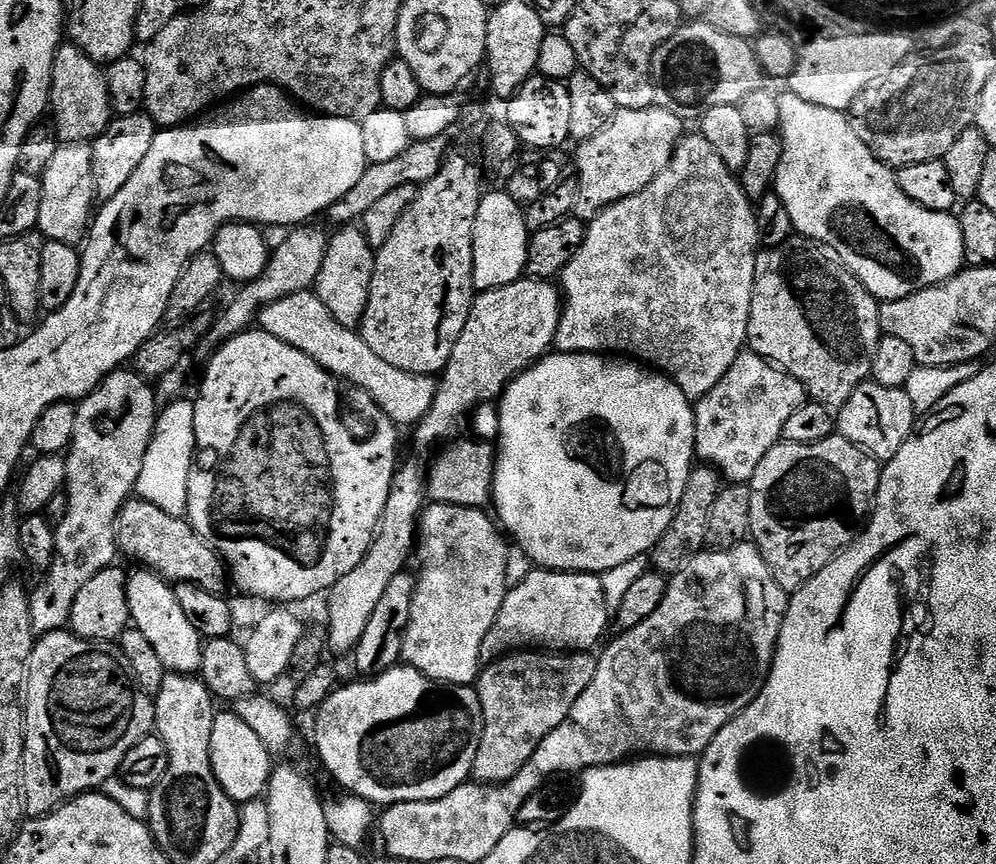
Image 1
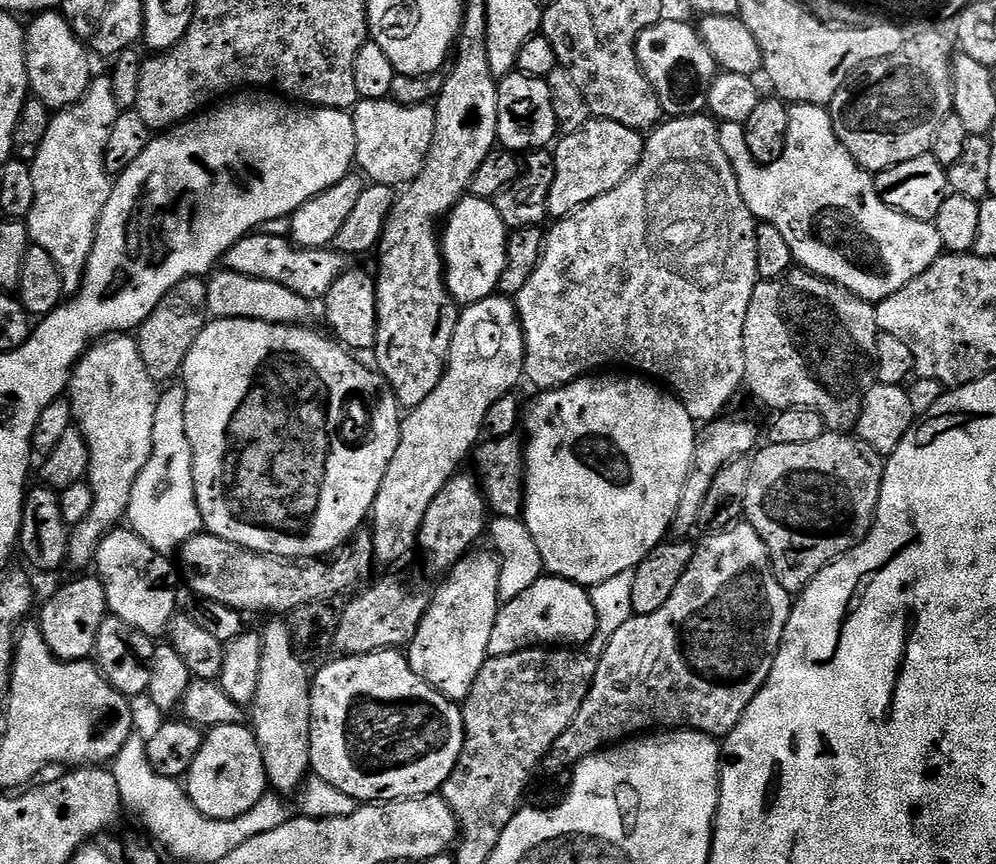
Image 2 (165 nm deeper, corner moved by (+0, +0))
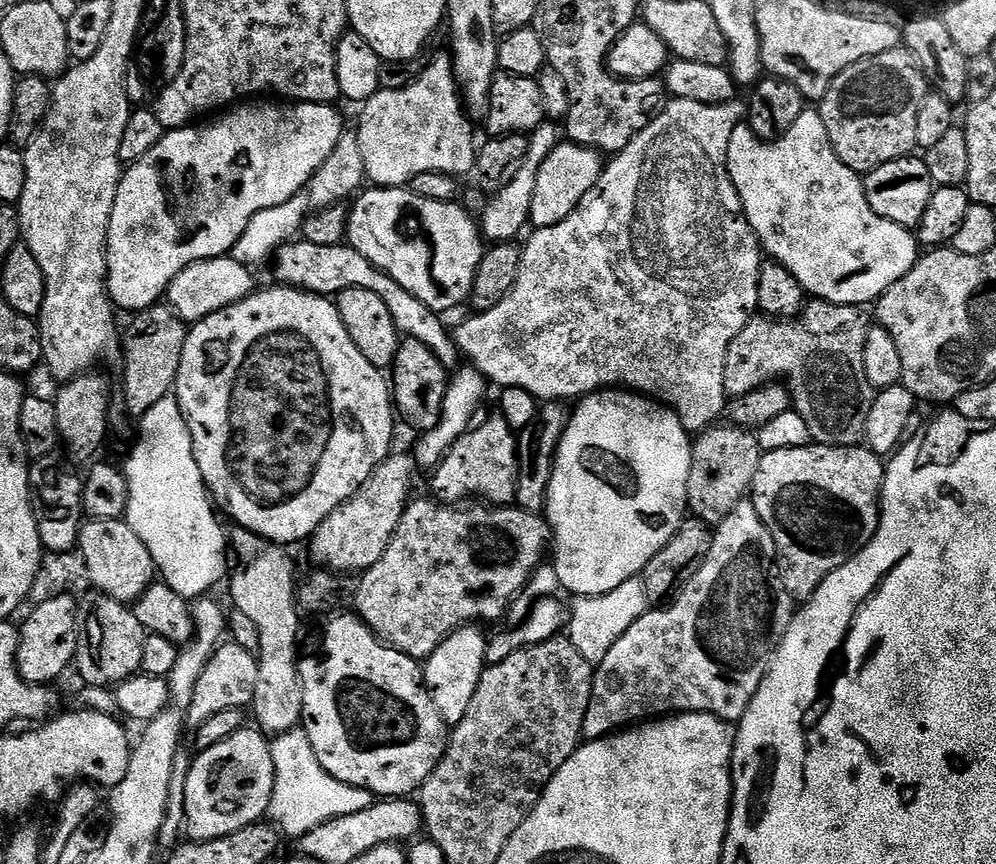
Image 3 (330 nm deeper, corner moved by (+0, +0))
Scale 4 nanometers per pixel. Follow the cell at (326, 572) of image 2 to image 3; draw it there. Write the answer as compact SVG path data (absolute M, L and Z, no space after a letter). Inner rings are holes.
M397 451L389 454L378 467L366 478L366 482L334 514L322 522L322 526L310 537L312 544L313 565L329 572L341 574L362 574L382 554L402 522L402 514L410 503L408 491L412 488L412 479L418 473L418 465L411 455Z

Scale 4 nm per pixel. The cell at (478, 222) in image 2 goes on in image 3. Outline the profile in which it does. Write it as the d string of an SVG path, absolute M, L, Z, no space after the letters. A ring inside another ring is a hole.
M372 186L361 191L351 205L346 240L430 310L447 314L471 297L474 274L486 251L477 221L459 206L420 197L408 186Z

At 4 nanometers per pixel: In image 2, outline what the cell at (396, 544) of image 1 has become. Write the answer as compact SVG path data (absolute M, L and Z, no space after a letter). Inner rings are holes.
M493 294L479 300L477 304L467 305L460 313L460 321L450 342L448 363L444 366L444 373L434 394L430 394L426 402L411 409L401 419L398 450L394 450L394 458L390 458L386 478L370 513L370 535L375 544L377 565L396 564L411 548L413 551L417 547L422 518L426 518L430 502L438 498L438 490L442 490L442 486L446 486L446 482L450 482L450 478L461 471L460 463L467 456L469 459L481 443L486 413L490 406L494 406L498 398L509 395L513 391L512 387L523 376L524 331L520 325L520 317L516 315L515 303L503 294Z

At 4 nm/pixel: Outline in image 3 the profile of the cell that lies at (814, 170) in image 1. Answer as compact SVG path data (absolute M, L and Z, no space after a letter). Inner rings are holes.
M805 110L781 140L759 140L747 123L740 123L734 134L730 134L728 169L744 207L744 217L760 241L761 249L786 266L809 297L831 304L868 306L916 265L915 235L870 210L863 179L838 158L819 111Z

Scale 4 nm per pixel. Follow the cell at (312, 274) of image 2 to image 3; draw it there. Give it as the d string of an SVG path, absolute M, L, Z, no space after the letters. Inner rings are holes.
M298 240L284 244L279 249L274 258L275 264L279 283L287 287L300 288L305 292L330 298L343 289L360 288L373 291L389 307L391 317L394 318L395 326L401 335L426 345L449 372L457 371L461 367L462 354L456 346L451 331L444 326L443 317L418 301L418 298L414 298L408 290L399 286L394 278L378 270L351 245L319 246L305 240Z

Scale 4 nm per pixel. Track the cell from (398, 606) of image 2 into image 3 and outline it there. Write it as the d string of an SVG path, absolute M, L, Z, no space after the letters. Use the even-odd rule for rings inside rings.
M435 498L427 499L413 499L405 508L402 514L402 522L398 522L398 530L394 534L390 546L386 546L386 554L382 554L382 558L378 558L378 562L374 562L374 566L367 568L359 577L354 601L355 615L359 616L368 629L376 635L377 641L387 644L390 648L397 648L402 654L406 654L417 662L427 660L430 654L434 654L434 650L438 650L440 643L461 626L472 626L480 622L476 620L501 619L503 621L507 617L508 608L514 602L516 595L528 585L528 579L536 573L537 568L541 567L543 560L540 559L543 556L545 559L546 549L550 544L550 525L547 519L535 512L527 512L525 508L519 506L489 506L484 502L464 502L459 506L453 506L441 504Z

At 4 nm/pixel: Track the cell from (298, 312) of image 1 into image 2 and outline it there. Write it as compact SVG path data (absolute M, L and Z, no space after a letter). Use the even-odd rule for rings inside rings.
M227 270L217 271L211 279L207 281L208 314L217 320L257 320L271 324L303 325L307 321L304 319L312 312L313 305L306 297L278 282L246 277Z

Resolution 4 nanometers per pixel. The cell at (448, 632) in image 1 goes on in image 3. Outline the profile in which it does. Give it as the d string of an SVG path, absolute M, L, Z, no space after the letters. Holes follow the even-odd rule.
M461 626L450 633L423 661L424 685L428 687L434 706L438 706L438 714L442 714L444 723L454 726L466 718L466 710L470 706L470 698L474 698L474 690L478 690L478 682L486 667L484 649L486 636L479 632L476 626Z

